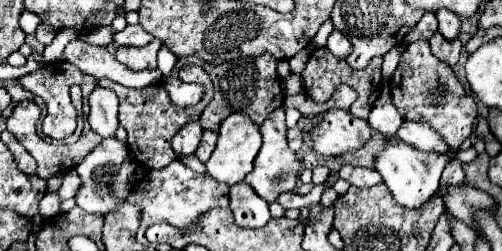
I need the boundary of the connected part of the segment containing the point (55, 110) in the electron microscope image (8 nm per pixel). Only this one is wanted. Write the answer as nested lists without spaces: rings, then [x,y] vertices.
[[[67,61],[47,63],[47,65],[43,65],[41,69],[23,75],[23,77],[17,79],[17,81],[19,81],[21,87],[27,87],[27,91],[39,95],[39,97],[45,101],[45,105],[47,105],[47,115],[45,115],[45,119],[43,119],[43,133],[45,133],[47,137],[53,137],[53,139],[65,139],[65,137],[69,137],[69,135],[75,131],[77,113],[75,113],[75,107],[73,107],[71,97],[69,97],[69,87],[71,87],[73,83],[79,83],[79,85],[81,85],[83,94],[83,115],[87,118],[90,113],[88,97],[91,91],[95,89],[95,85],[97,85],[97,79],[95,79],[95,77],[91,77],[91,75],[87,75],[87,73],[81,73],[73,63],[67,63]]]

